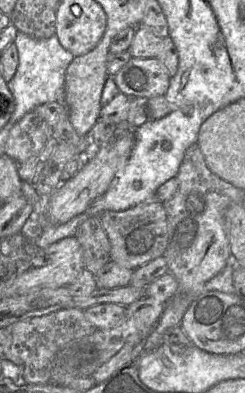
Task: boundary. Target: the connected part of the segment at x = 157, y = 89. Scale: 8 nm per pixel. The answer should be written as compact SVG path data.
M131 58L114 76L120 92L134 98L164 96L170 86L169 73L157 58Z

